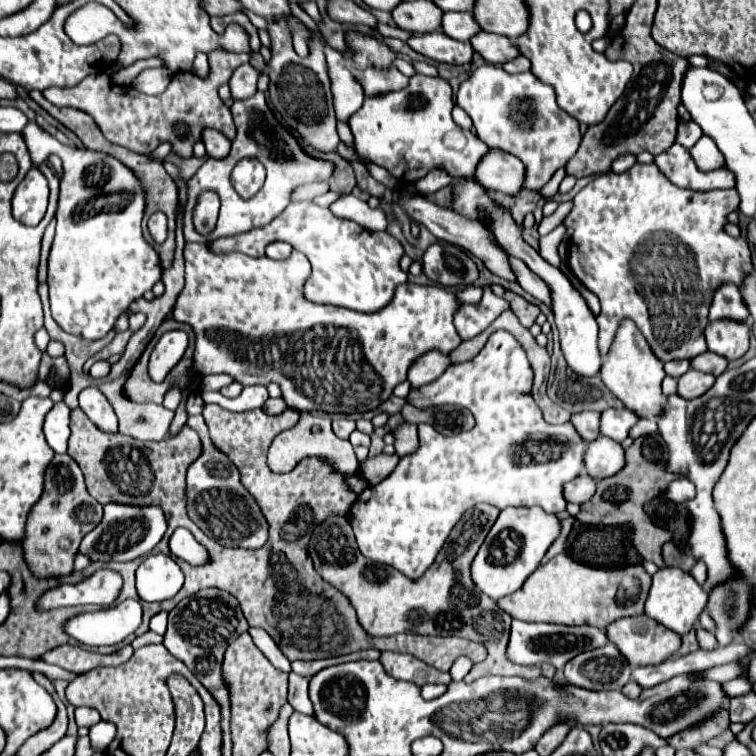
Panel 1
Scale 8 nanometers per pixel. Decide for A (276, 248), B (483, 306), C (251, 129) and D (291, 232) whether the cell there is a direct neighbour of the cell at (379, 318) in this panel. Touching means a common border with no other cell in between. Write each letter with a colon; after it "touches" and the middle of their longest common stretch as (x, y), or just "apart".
A: touches (281, 258)
B: touches (454, 325)
C: touches (197, 241)
D: touches (333, 304)

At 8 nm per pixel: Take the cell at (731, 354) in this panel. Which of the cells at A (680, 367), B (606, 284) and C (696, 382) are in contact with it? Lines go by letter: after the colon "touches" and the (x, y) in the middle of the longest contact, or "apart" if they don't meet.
A: apart
B: touches (704, 338)
C: apart

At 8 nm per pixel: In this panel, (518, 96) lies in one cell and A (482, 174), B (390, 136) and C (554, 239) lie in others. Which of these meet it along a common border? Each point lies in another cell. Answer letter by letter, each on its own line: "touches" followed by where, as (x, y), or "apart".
A: touches (515, 157)
B: touches (481, 140)
C: apart

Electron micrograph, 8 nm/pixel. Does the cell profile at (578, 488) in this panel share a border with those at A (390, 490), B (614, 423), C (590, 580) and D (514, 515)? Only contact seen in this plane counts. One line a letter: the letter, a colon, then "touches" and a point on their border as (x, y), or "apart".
A: touches (567, 482)
B: apart
C: apart
D: apart

